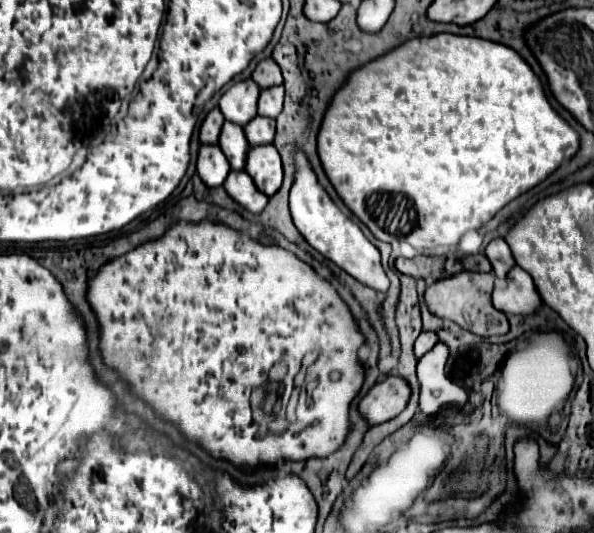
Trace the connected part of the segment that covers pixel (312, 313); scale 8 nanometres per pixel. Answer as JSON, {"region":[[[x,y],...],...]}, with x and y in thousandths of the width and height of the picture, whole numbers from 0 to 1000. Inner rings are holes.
{"region":[[[301,417],[295,420],[288,432],[281,432],[268,450],[247,454],[241,462],[231,462],[227,469],[207,477],[204,484],[187,488],[184,495],[177,495],[160,522],[153,522],[150,533],[150,548],[146,559],[170,604],[170,657],[177,668],[177,653],[180,660],[180,679],[187,687],[194,687],[207,709],[214,709],[217,717],[227,717],[227,732],[231,739],[251,754],[264,777],[271,777],[274,784],[295,792],[301,799],[301,807],[318,822],[335,829],[342,841],[348,841],[359,856],[369,859],[382,859],[392,871],[416,871],[416,874],[433,874],[436,867],[470,867],[470,863],[517,863],[524,856],[551,856],[557,848],[564,848],[588,807],[588,792],[584,792],[584,769],[588,769],[588,754],[598,747],[598,739],[604,735],[608,720],[611,720],[611,690],[604,683],[601,672],[601,657],[611,645],[611,630],[584,578],[584,570],[571,559],[567,544],[547,525],[540,522],[524,499],[517,499],[513,492],[507,492],[497,477],[466,465],[466,462],[443,462],[433,450],[419,447],[412,435],[399,435],[379,420],[359,420],[359,417],[335,417],[335,420],[315,420],[315,417]],[[513,660],[537,660],[534,675],[524,683],[524,690],[517,694],[513,705],[513,728],[507,728],[503,739],[503,765],[500,765],[500,788],[497,795],[483,795],[476,792],[476,799],[460,799],[453,803],[453,811],[446,818],[436,822],[436,795],[426,792],[424,767],[421,762],[421,743],[424,732],[444,720],[451,713],[453,694],[460,683],[480,675],[487,702],[483,709],[490,713],[490,732],[493,732],[493,709],[503,698],[503,679],[507,668]]]}

